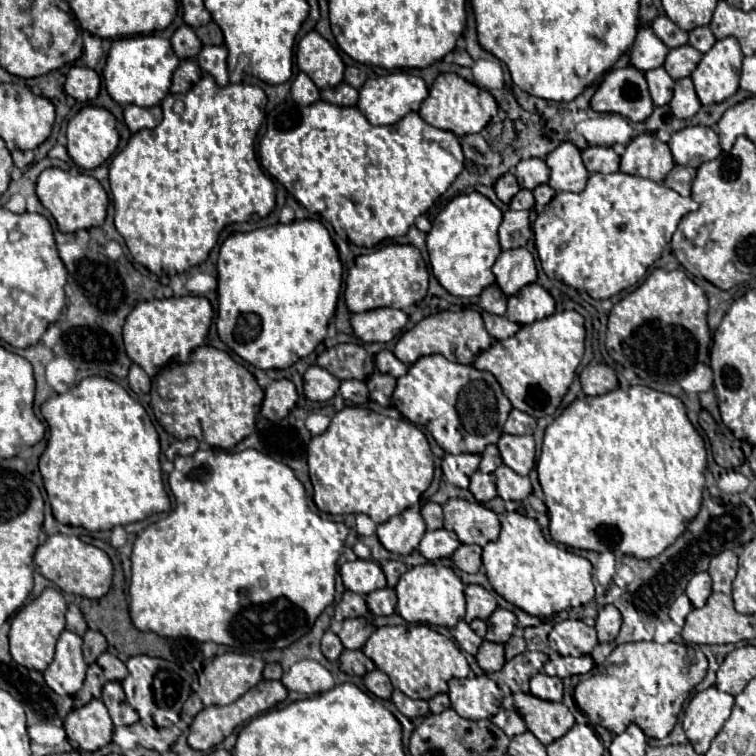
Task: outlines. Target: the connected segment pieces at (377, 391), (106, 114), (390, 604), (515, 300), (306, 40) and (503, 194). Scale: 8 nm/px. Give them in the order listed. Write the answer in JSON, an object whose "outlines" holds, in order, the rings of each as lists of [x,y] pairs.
{"outlines":[[[[374,373],[370,375],[370,379],[366,379],[368,383],[368,389],[370,389],[370,395],[374,401],[382,403],[382,405],[388,405],[394,389],[396,389],[396,379],[390,377],[390,375],[382,375],[382,373]]],[[[88,105],[88,107],[80,109],[78,115],[74,115],[70,119],[66,137],[68,137],[68,145],[66,145],[68,155],[72,157],[72,161],[78,167],[84,167],[84,169],[96,169],[104,161],[108,161],[112,157],[112,153],[116,151],[118,141],[120,141],[120,135],[116,131],[114,115],[108,109],[94,107],[94,105]]],[[[382,589],[366,595],[366,603],[374,615],[392,615],[396,607],[394,589]]],[[[538,283],[522,287],[516,295],[508,297],[506,317],[518,325],[530,325],[554,313],[552,295]]],[[[310,31],[298,43],[296,63],[300,71],[310,75],[318,89],[330,89],[342,83],[344,61],[338,51],[320,33]]],[[[506,173],[506,175],[502,175],[502,177],[494,183],[494,189],[496,189],[496,195],[498,195],[498,199],[500,199],[502,203],[510,203],[512,197],[520,191],[520,185],[518,185],[514,173]]]]}

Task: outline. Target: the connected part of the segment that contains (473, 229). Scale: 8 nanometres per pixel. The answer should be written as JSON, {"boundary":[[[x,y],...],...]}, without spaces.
{"boundary":[[[466,193],[454,197],[434,219],[432,231],[428,233],[428,255],[434,277],[440,285],[456,297],[474,297],[484,291],[484,287],[494,285],[496,277],[492,265],[500,255],[498,227],[502,221],[502,211],[482,193]]]}

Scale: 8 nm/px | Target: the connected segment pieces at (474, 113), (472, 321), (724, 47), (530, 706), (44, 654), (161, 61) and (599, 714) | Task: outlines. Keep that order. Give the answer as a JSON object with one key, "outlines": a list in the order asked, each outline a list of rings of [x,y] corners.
{"outlines":[[[[442,73],[436,77],[436,81],[430,89],[430,95],[422,103],[418,113],[432,127],[452,131],[454,135],[462,137],[462,135],[470,135],[470,133],[480,133],[488,125],[488,121],[496,115],[496,111],[498,111],[498,105],[486,89],[476,87],[454,73]]],[[[464,309],[464,311],[440,311],[436,315],[424,317],[418,325],[414,325],[410,331],[406,331],[394,349],[394,355],[406,363],[412,365],[416,359],[424,357],[424,355],[444,355],[448,361],[454,363],[462,363],[462,365],[472,365],[476,361],[476,357],[486,351],[492,345],[492,337],[488,335],[482,315],[478,311],[472,309]]],[[[720,39],[704,53],[692,81],[702,105],[712,105],[728,99],[736,93],[742,67],[742,51],[736,39]]],[[[514,693],[512,697],[514,707],[522,715],[528,731],[532,731],[544,745],[560,739],[574,725],[574,717],[564,703],[544,701],[530,693]]],[[[44,589],[40,597],[36,597],[28,605],[24,605],[12,617],[12,627],[10,627],[10,633],[8,633],[10,655],[14,657],[14,661],[28,667],[28,669],[44,671],[52,663],[56,641],[66,627],[64,615],[66,615],[66,599],[64,599],[62,591],[58,591],[58,589]]],[[[140,35],[116,39],[108,53],[108,63],[104,67],[104,83],[110,97],[120,105],[140,105],[154,107],[170,93],[172,73],[176,71],[180,59],[174,55],[172,45],[164,37]]],[[[656,641],[624,643],[618,645],[602,665],[596,665],[590,673],[580,677],[580,683],[574,689],[574,701],[592,725],[602,725],[608,731],[620,735],[626,731],[630,723],[636,723],[646,737],[664,739],[674,729],[678,713],[682,711],[682,705],[688,699],[688,693],[706,677],[706,669],[708,661],[704,653],[688,645],[678,645],[678,643],[660,645]]]]}

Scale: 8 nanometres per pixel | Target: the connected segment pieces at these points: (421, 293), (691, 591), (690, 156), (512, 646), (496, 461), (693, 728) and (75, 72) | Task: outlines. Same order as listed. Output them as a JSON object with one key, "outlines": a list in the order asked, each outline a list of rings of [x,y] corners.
{"outlines":[[[[386,245],[374,253],[360,255],[346,279],[346,305],[352,313],[364,313],[378,307],[408,309],[420,303],[428,291],[428,269],[414,245]]],[[[706,571],[696,573],[686,587],[686,595],[688,595],[688,599],[692,601],[694,607],[704,607],[710,593],[712,593],[712,579]]],[[[686,127],[672,135],[668,147],[678,165],[700,167],[706,161],[716,159],[722,149],[718,143],[718,135],[710,127]]],[[[514,635],[504,647],[506,647],[506,659],[512,659],[512,657],[516,657],[516,655],[520,655],[520,653],[526,651],[526,641],[522,637]]],[[[490,445],[486,447],[486,451],[482,453],[482,463],[480,463],[480,471],[486,471],[486,473],[494,473],[496,467],[502,465],[502,457],[500,457],[500,451],[496,445]]],[[[716,687],[700,691],[690,701],[684,713],[684,731],[698,753],[704,755],[708,751],[712,739],[718,735],[724,721],[730,717],[732,707],[734,697],[718,691]]],[[[72,67],[68,77],[66,77],[66,85],[64,85],[66,93],[72,95],[76,101],[88,103],[94,101],[98,97],[100,91],[100,77],[94,69],[90,67]]]]}

